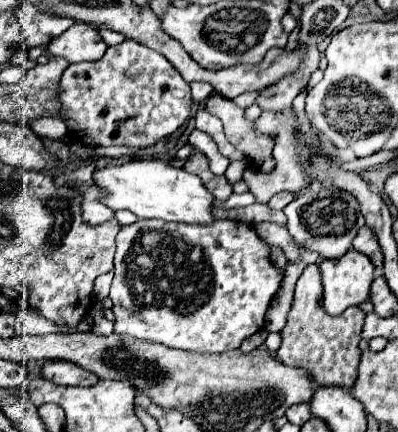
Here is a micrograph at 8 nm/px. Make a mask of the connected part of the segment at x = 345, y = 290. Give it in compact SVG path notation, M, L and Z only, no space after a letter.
M349 249L341 259L323 259L319 263L323 275L323 307L329 315L341 315L347 307L359 305L369 297L375 279L375 267L369 257Z

